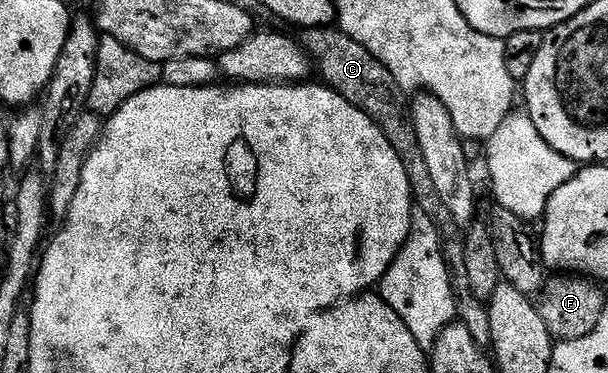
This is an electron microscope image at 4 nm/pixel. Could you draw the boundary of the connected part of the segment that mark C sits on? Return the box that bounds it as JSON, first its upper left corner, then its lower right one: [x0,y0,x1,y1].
[298,27,492,349]

